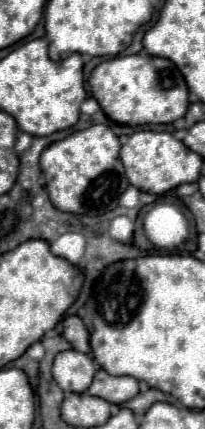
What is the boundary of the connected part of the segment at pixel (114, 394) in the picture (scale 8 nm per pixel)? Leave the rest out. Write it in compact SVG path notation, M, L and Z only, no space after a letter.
M100 369L96 371L88 393L94 397L102 397L108 403L120 405L138 393L138 381L134 377L112 377Z

